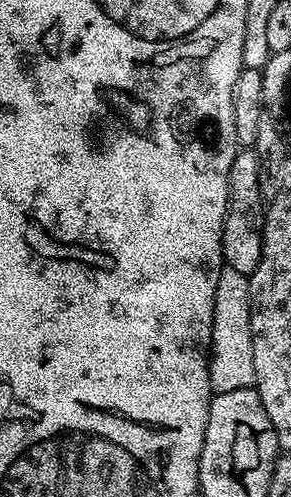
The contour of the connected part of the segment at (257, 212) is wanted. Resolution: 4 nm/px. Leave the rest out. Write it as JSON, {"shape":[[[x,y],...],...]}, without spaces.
{"shape":[[[243,147],[235,154],[233,167],[229,167],[229,191],[227,192],[227,214],[223,220],[223,263],[233,271],[251,274],[257,271],[257,263],[263,258],[263,218],[265,216],[265,200],[261,195],[258,183],[258,161],[254,148]]]}

